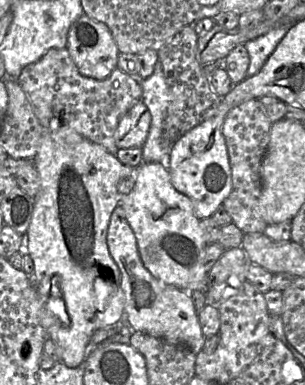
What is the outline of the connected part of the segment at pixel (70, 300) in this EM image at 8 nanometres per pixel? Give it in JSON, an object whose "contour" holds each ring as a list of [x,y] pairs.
{"contour":[[[44,131],[39,145],[37,154],[33,158],[33,165],[39,175],[39,190],[33,199],[33,212],[29,227],[24,235],[24,251],[29,254],[34,263],[34,276],[35,276],[35,290],[43,298],[53,297],[51,293],[51,280],[54,276],[59,276],[61,297],[63,298],[67,313],[71,319],[71,324],[67,327],[62,323],[55,323],[53,326],[47,329],[48,338],[55,342],[61,348],[61,362],[69,368],[76,368],[83,360],[85,360],[85,349],[93,335],[93,333],[99,329],[115,325],[124,319],[124,293],[120,286],[121,275],[118,266],[111,257],[107,246],[107,231],[109,227],[109,221],[114,209],[119,205],[123,196],[117,190],[118,183],[127,177],[134,177],[136,179],[136,168],[122,165],[115,155],[106,151],[104,147],[99,144],[93,143],[88,139],[83,138],[77,133],[70,133],[65,138],[58,138],[55,135],[51,135],[49,132]]]}

